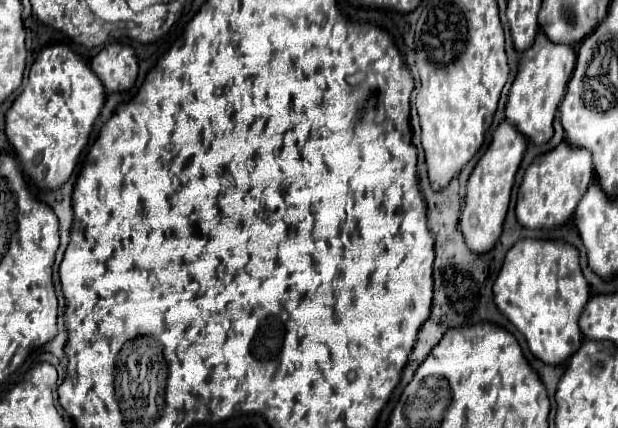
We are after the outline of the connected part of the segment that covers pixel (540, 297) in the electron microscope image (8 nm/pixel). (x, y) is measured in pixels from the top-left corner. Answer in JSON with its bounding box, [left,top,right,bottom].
[494,239,590,365]

